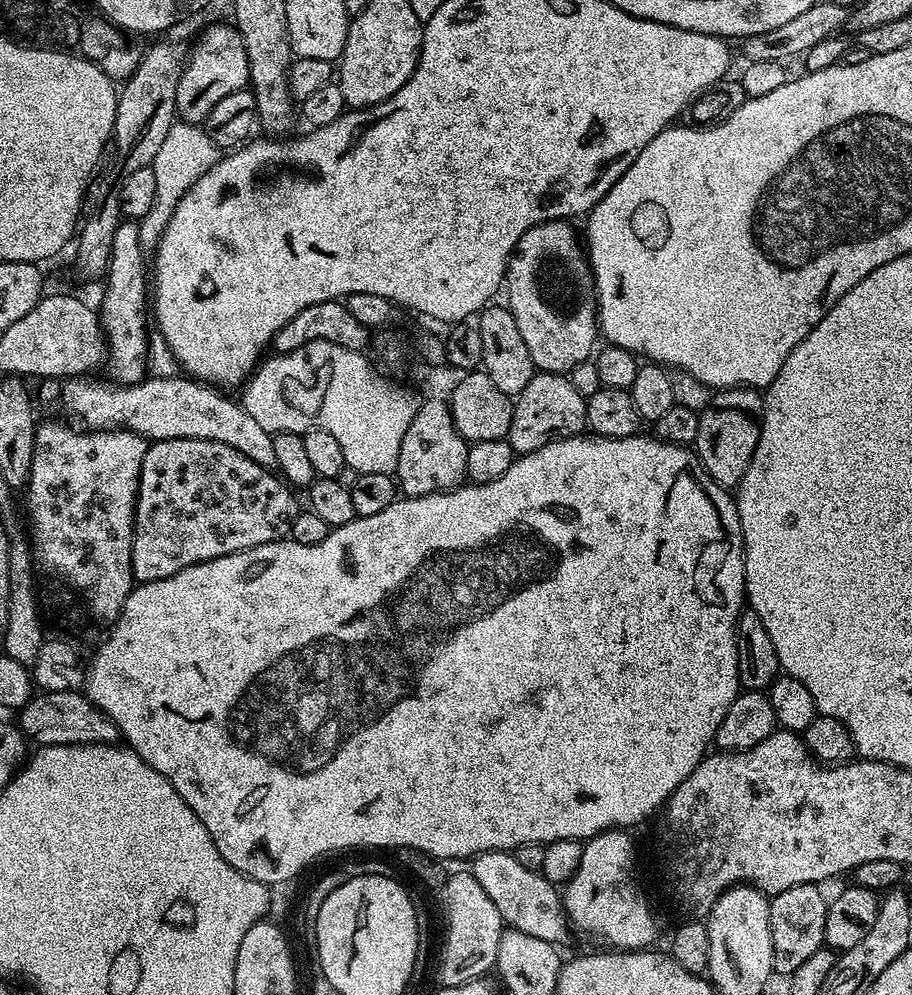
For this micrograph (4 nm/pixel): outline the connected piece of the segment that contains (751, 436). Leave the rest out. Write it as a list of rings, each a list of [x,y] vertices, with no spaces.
[[[737,386],[717,391],[712,403],[699,413],[698,434],[694,443],[696,457],[714,482],[724,488],[735,489],[750,458],[758,446],[760,437],[760,420],[764,416],[764,398],[755,388]]]

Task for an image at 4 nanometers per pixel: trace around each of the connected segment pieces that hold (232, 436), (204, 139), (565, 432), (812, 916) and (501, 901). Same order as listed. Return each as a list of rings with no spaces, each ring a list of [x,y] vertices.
[[[184,374],[175,376],[153,376],[140,381],[138,384],[119,385],[115,382],[92,380],[96,378],[68,378],[60,388],[60,408],[65,417],[79,422],[88,430],[111,430],[123,428],[130,432],[137,432],[145,440],[173,440],[174,438],[202,438],[210,442],[222,442],[226,446],[234,446],[240,454],[246,454],[263,468],[272,470],[277,467],[274,456],[273,433],[262,430],[250,414],[246,414],[243,403],[231,400],[231,395],[217,390],[215,387],[201,384],[199,380],[189,378]]]
[[[181,120],[172,124],[150,165],[154,170],[154,204],[139,221],[139,238],[146,250],[155,249],[160,243],[161,234],[169,225],[178,202],[188,193],[190,186],[215,166],[219,159],[220,149],[201,125]]]
[[[537,371],[526,382],[526,390],[522,390],[514,398],[512,421],[506,439],[512,444],[517,454],[533,452],[555,440],[565,440],[571,436],[581,435],[586,428],[586,397],[574,390],[571,379],[559,372]]]
[[[820,884],[790,886],[790,890],[782,890],[778,895],[769,899],[770,938],[774,942],[774,966],[772,970],[777,977],[791,977],[792,972],[798,970],[798,966],[802,966],[802,962],[806,962],[806,958],[810,958],[810,954],[814,954],[818,949],[825,947],[824,931],[826,930],[826,914],[830,900],[827,895],[824,897],[820,890],[822,890]]]
[[[483,852],[471,864],[472,876],[478,878],[478,883],[482,890],[486,890],[490,902],[498,906],[498,914],[508,928],[522,930],[522,934],[534,934],[534,938],[542,938],[542,942],[563,945],[563,940],[570,933],[570,925],[564,914],[564,901],[557,885],[541,873],[526,870],[512,852]]]

